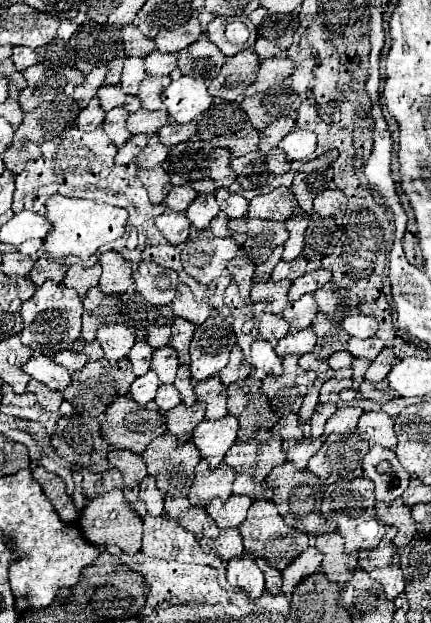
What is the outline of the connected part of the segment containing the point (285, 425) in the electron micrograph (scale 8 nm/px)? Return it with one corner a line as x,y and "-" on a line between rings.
290,414
290,416
282,416
276,426
272,428
274,436
282,436
284,440
286,438
296,438
300,440
302,438
302,430
300,430
300,418
298,414

